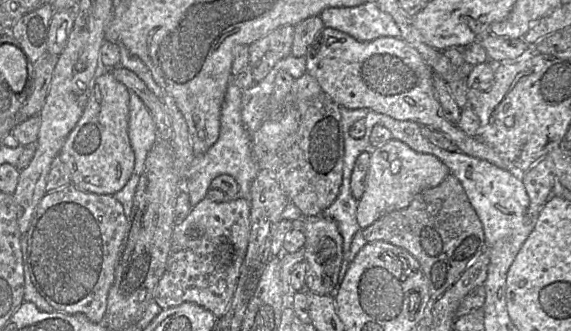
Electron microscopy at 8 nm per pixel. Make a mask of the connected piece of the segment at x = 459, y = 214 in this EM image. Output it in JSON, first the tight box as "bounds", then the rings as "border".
{"bounds":[361,173,485,304],"border":[[[451,173],[438,186],[425,189],[417,194],[407,208],[386,213],[361,231],[367,243],[388,242],[405,249],[418,260],[428,281],[431,304],[458,281],[463,272],[479,258],[485,249],[482,223],[461,182]]]}

